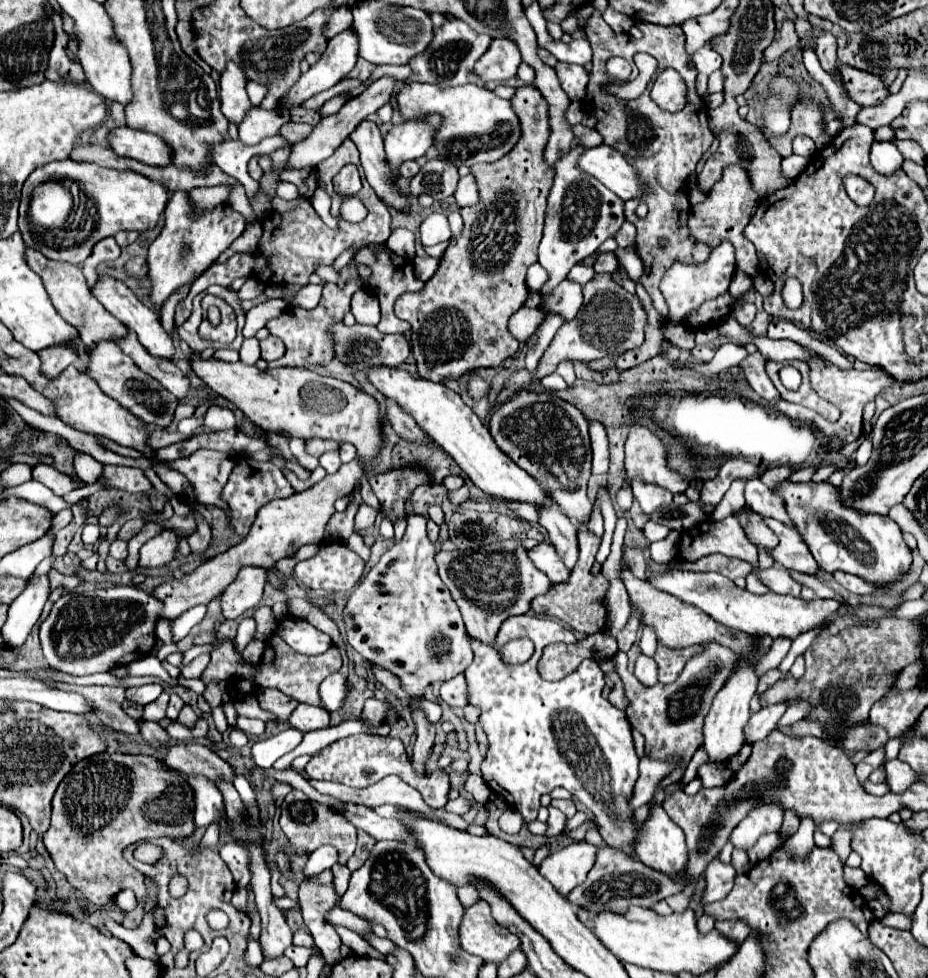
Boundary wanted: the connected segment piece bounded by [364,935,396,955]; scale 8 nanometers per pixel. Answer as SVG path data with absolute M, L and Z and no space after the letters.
M364 935L364 939L366 939L376 951L380 951L382 955L392 955L392 951L396 949L396 945L394 945L392 941L382 939L382 937L376 937L376 935Z

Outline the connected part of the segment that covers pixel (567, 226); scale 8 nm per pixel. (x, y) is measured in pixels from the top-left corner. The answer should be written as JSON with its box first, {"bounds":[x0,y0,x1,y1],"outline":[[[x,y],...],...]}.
{"bounds":[538,143,624,293],"outline":[[[574,143],[570,151],[554,167],[556,175],[548,197],[544,237],[538,247],[538,263],[550,273],[550,279],[540,293],[552,291],[560,281],[566,279],[568,271],[578,261],[586,259],[606,239],[614,237],[624,223],[624,201],[616,193],[608,191],[608,187],[604,187],[598,179],[578,169],[578,157],[580,157],[580,151],[584,149],[586,149],[584,145]]]}

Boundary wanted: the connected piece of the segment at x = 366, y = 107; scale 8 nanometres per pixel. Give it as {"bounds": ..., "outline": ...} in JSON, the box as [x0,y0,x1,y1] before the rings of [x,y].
{"bounds":[286,75,396,169],"outline":[[[384,75],[384,77],[376,79],[374,83],[370,83],[370,87],[364,89],[364,93],[360,93],[360,95],[354,97],[354,99],[350,99],[338,113],[324,117],[324,119],[312,129],[312,133],[310,133],[304,141],[300,141],[300,143],[296,143],[296,145],[292,147],[292,153],[290,153],[290,159],[288,159],[286,169],[288,169],[288,167],[294,167],[294,169],[316,167],[322,159],[328,159],[328,157],[340,147],[340,143],[352,133],[352,129],[358,127],[360,121],[364,121],[370,113],[378,111],[384,103],[390,101],[390,97],[392,97],[392,93],[394,93],[394,81],[396,81],[396,79],[392,79],[390,75]]]}

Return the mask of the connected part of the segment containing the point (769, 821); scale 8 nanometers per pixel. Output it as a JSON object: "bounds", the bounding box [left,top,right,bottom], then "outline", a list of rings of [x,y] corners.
{"bounds":[730,805,784,849],"outline":[[[764,805],[764,807],[756,807],[750,811],[750,815],[746,815],[732,831],[730,841],[734,843],[734,847],[740,849],[748,849],[756,843],[756,839],[764,833],[778,833],[782,827],[782,817],[784,811],[780,811],[780,807],[776,805]]]}

